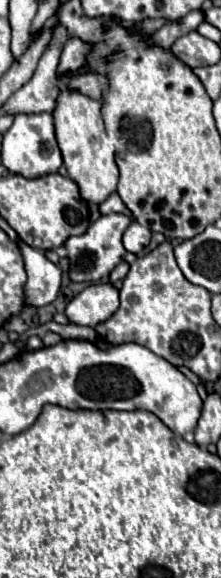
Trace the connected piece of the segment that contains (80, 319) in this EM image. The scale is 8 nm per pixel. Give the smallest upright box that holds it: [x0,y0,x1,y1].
[66,282,120,326]

